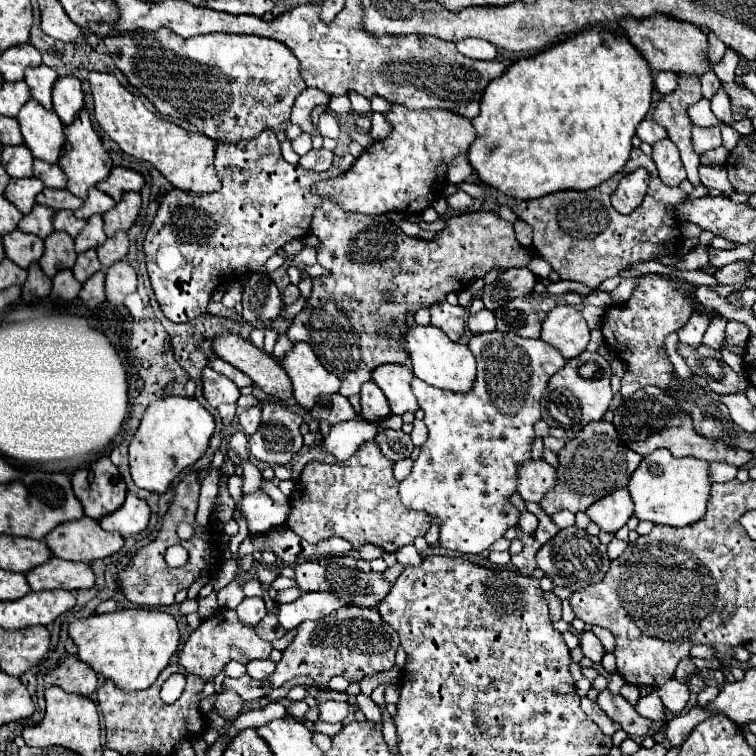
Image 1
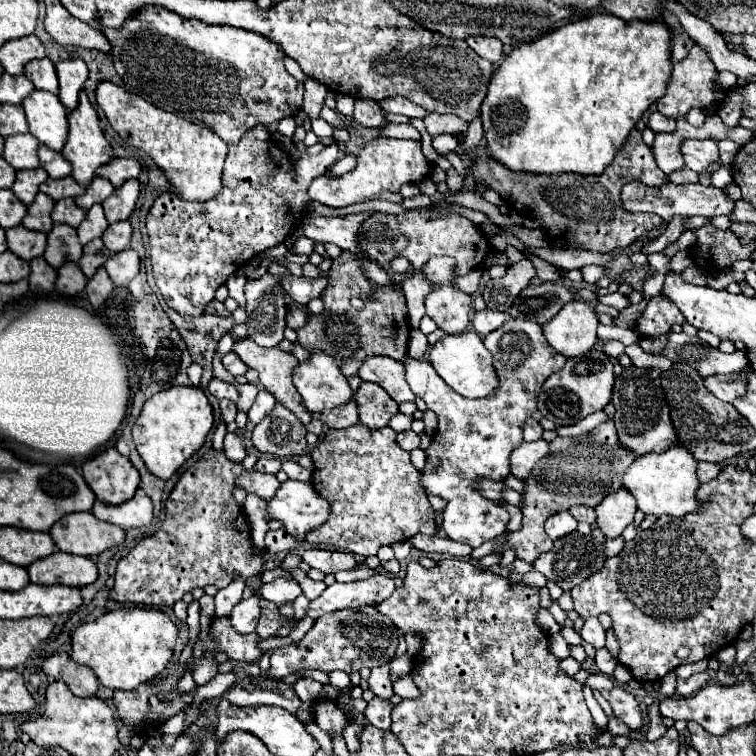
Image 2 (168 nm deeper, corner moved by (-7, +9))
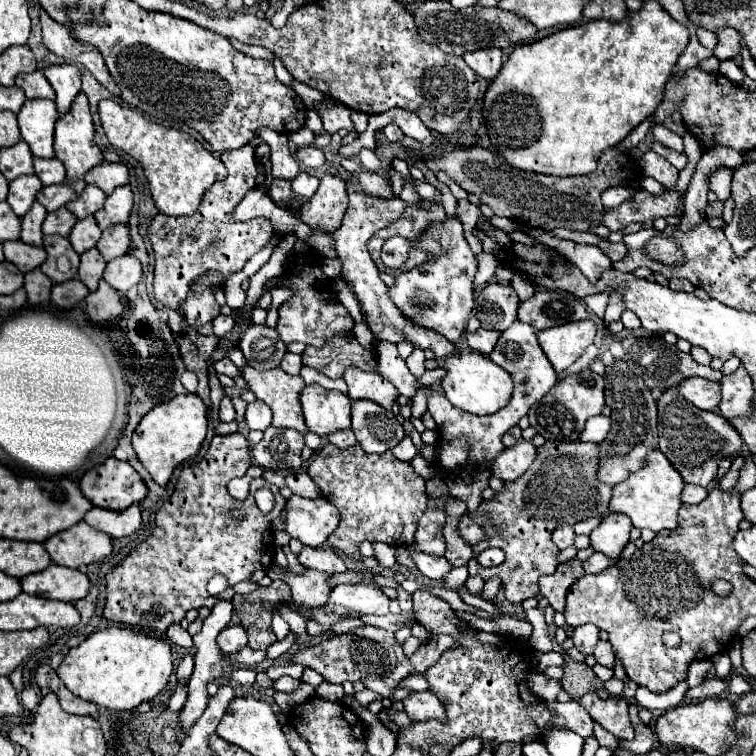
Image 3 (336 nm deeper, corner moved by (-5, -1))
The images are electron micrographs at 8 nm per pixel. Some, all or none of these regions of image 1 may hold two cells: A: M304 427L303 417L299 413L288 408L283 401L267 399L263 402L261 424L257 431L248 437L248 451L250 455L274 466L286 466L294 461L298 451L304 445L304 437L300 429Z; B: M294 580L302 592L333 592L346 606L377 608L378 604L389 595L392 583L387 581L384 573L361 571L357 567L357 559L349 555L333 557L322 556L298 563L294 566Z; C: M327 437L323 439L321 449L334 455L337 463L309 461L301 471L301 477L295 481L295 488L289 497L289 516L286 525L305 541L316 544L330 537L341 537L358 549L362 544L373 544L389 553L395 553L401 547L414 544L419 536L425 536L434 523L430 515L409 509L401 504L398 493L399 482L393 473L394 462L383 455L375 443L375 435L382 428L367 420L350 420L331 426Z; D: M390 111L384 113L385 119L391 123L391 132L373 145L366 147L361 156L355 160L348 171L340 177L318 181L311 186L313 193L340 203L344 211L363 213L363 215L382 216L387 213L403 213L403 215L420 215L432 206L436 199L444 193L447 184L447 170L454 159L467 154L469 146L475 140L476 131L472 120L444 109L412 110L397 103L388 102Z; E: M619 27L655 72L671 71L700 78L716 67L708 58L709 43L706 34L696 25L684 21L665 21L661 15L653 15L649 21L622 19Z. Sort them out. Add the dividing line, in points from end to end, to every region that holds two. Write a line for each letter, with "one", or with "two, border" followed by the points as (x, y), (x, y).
A: one
B: one
C: two, border (373, 440), (369, 439), (363, 442), (352, 455), (337, 462)
D: one
E: one

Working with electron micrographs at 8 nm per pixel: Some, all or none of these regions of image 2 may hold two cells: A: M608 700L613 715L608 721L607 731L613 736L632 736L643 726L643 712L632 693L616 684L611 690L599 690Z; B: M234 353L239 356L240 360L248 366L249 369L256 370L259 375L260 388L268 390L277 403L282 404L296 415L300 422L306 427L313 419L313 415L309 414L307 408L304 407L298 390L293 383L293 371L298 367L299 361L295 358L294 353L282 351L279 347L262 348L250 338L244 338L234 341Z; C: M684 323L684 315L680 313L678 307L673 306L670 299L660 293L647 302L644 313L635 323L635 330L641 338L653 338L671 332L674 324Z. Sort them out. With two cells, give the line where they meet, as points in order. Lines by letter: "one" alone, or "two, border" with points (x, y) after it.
A: two, border (613, 715), (615, 714), (619, 717), (634, 732)
B: one
C: one

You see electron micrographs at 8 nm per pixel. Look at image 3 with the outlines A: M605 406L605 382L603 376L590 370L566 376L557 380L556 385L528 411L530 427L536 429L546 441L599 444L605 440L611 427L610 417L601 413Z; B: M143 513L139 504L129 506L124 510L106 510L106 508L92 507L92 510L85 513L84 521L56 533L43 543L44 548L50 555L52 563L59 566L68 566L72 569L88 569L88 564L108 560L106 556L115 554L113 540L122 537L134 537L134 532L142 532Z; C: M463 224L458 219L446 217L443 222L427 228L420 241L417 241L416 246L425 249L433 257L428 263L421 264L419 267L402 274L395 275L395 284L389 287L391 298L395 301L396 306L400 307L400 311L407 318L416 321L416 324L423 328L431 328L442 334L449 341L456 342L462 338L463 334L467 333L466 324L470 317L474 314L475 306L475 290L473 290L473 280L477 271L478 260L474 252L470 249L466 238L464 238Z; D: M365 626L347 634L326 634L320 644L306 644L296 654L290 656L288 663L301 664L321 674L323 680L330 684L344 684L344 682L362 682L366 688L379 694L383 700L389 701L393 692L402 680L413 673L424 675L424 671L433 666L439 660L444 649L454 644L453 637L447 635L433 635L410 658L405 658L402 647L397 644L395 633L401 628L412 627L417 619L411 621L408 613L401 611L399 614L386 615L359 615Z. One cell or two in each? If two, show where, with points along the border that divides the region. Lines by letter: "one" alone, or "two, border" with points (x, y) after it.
A: two, border (601, 413), (591, 416), (584, 423), (578, 438), (579, 440)
B: two, border (84, 521), (104, 531), (113, 539)
C: one
D: two, border (365, 625), (375, 625), (394, 633)

